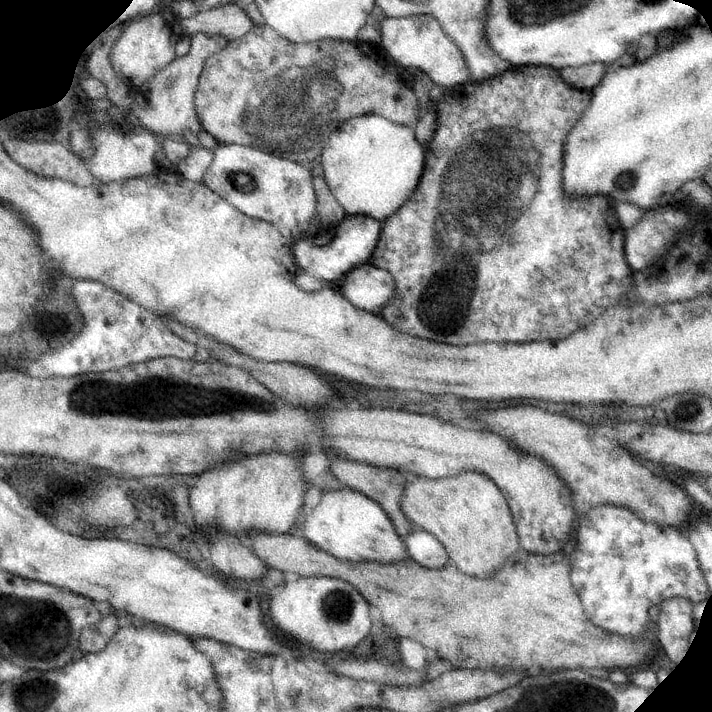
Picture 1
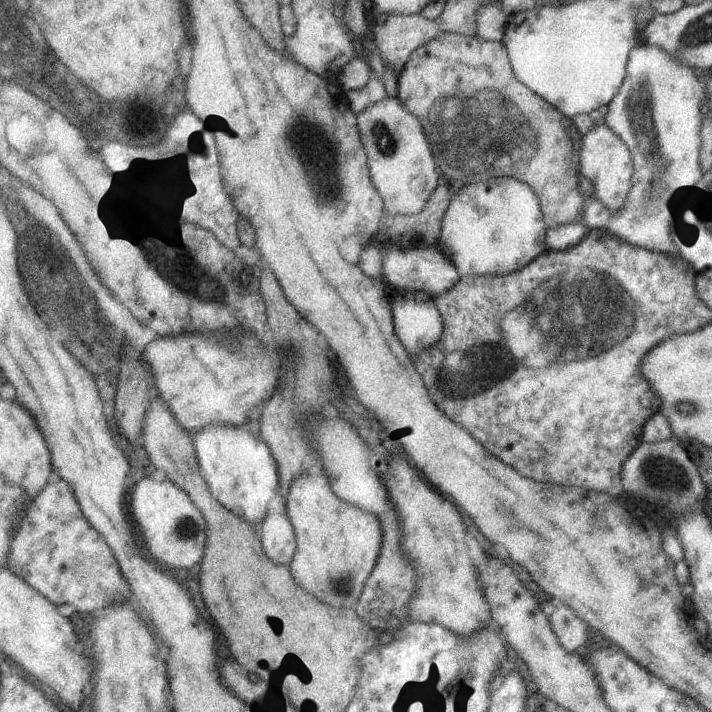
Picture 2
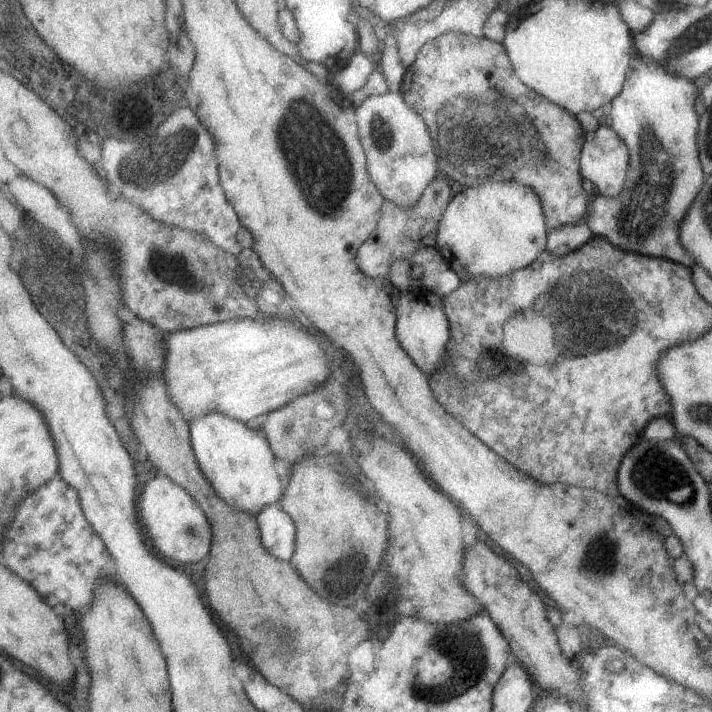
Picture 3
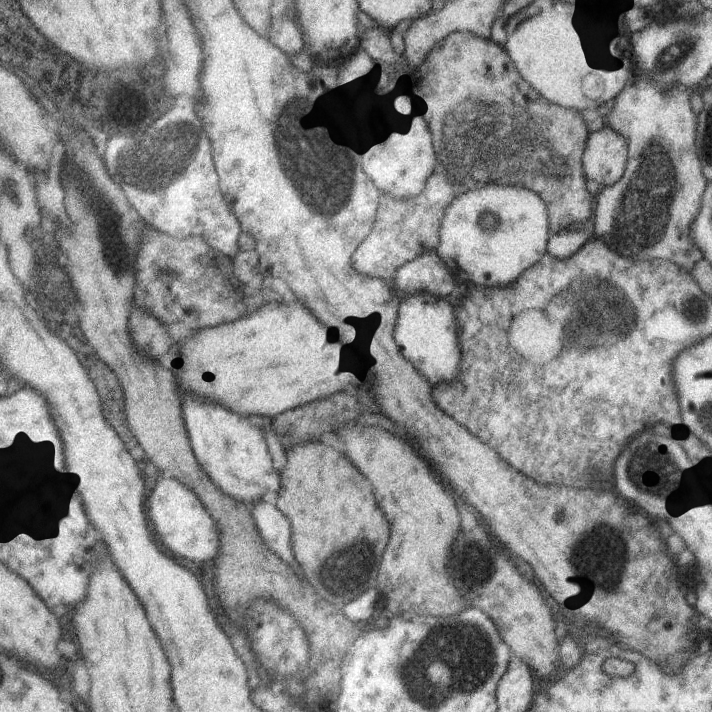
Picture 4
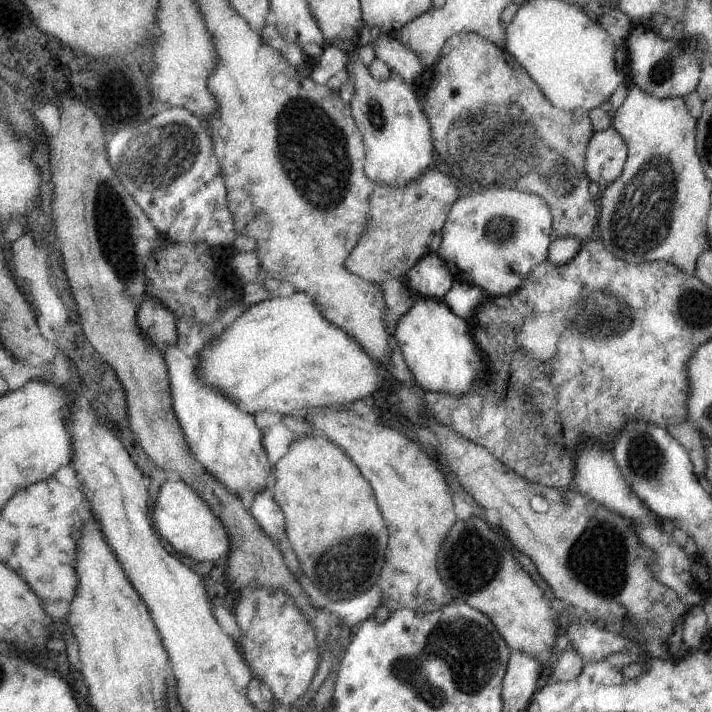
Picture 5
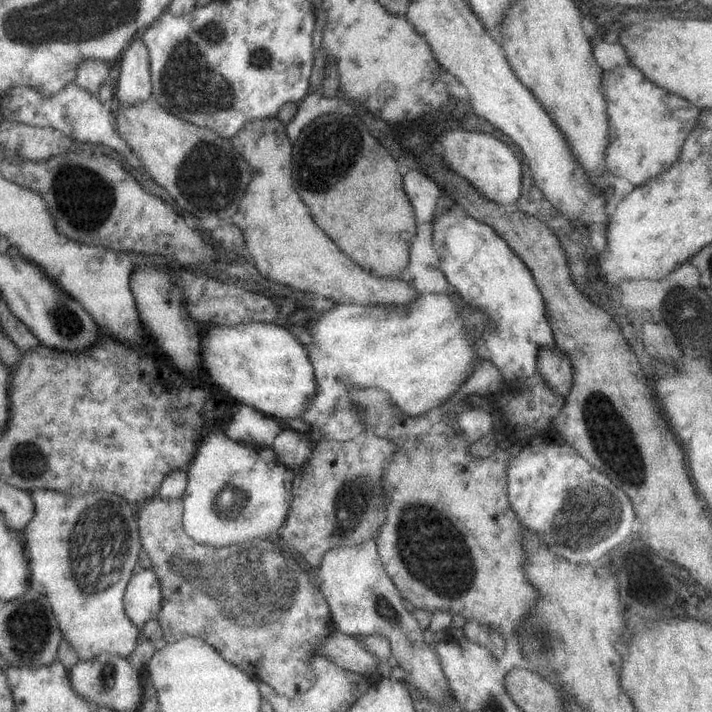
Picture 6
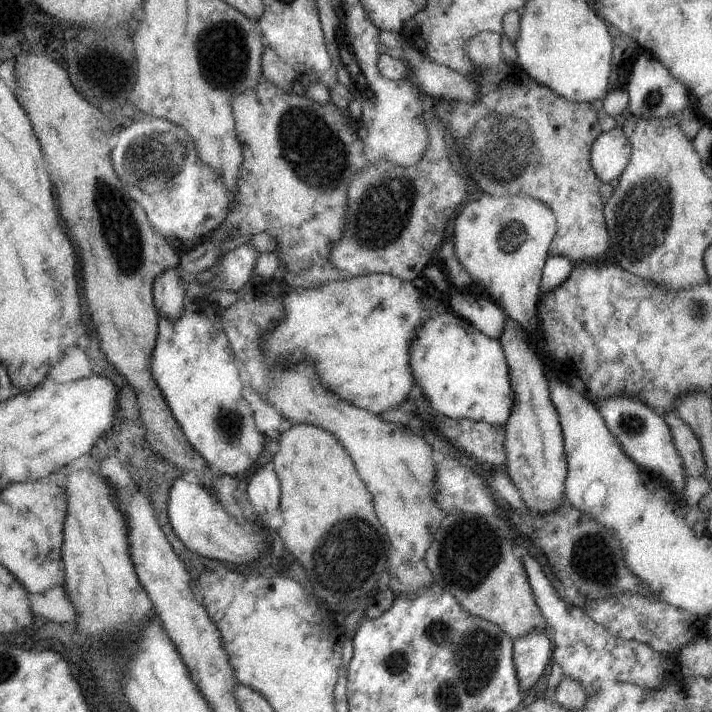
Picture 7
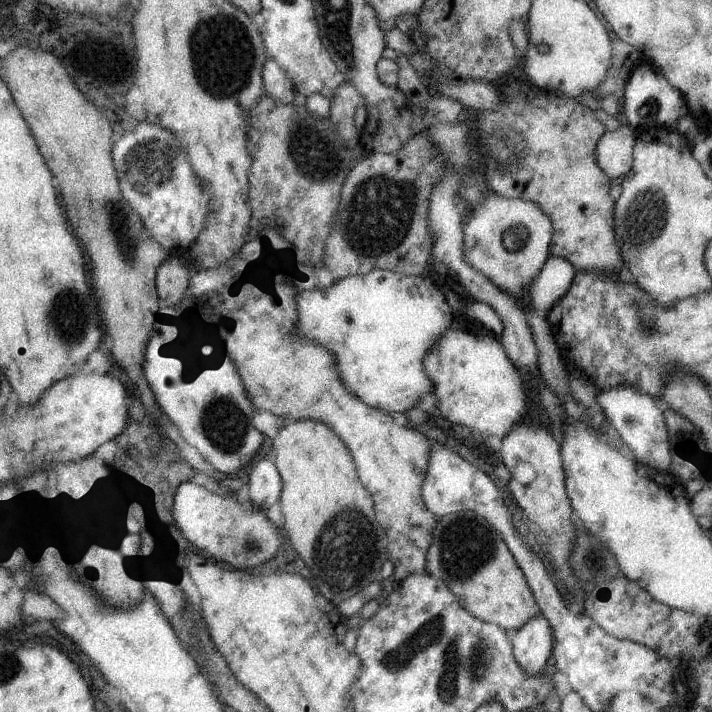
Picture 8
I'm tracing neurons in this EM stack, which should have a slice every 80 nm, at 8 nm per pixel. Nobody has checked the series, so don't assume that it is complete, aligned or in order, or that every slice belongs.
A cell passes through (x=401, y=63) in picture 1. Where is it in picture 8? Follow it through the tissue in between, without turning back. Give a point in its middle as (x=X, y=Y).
(x=616, y=148)

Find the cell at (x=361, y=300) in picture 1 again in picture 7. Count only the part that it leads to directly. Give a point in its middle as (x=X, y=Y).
(x=463, y=374)

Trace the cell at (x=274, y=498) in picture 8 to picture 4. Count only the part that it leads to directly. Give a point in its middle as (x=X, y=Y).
(x=276, y=527)

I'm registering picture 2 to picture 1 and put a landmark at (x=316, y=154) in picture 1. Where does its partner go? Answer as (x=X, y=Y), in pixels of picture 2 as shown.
(x=460, y=178)

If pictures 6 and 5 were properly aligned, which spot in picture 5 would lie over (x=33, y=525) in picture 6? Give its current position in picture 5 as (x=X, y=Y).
(x=703, y=246)

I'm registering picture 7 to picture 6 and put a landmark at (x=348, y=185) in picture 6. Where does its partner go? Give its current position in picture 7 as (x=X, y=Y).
(x=334, y=526)

